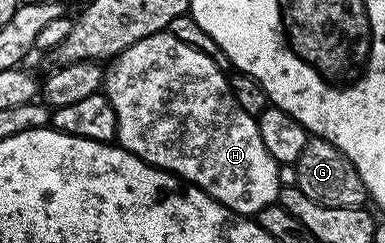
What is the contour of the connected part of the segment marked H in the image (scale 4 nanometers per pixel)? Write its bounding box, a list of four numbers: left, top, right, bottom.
[104,29,280,216]

